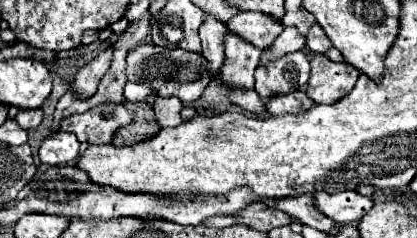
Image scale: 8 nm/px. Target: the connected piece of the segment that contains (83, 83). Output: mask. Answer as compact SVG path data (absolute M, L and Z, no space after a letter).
M109 47L107 51L103 51L97 59L93 59L91 63L87 63L85 67L81 67L73 81L71 81L71 91L79 97L79 99L89 99L91 95L97 93L97 85L101 81L101 77L107 73L109 63L113 59L113 49Z

